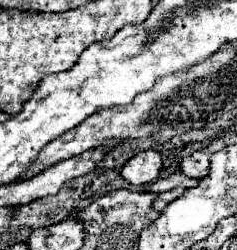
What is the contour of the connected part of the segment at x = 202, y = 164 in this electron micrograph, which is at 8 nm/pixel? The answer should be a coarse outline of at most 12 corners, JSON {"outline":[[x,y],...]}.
{"outline":[[209,151],[185,157],[179,169],[201,179],[209,173]]}

